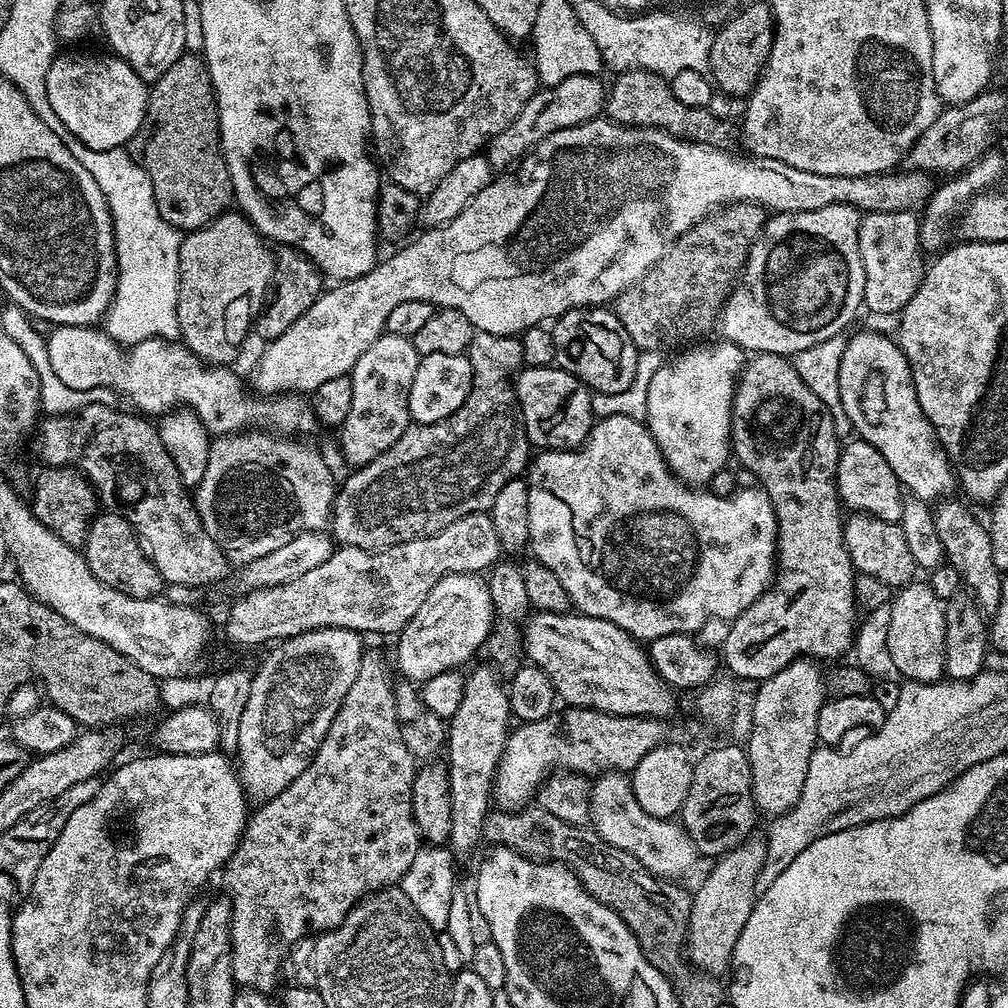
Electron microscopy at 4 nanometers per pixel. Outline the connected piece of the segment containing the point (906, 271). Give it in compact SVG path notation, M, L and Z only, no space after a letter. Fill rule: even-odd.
M912 210L867 213L860 221L860 253L864 271L863 307L880 316L895 317L903 312L926 271L926 256L920 246L920 216Z

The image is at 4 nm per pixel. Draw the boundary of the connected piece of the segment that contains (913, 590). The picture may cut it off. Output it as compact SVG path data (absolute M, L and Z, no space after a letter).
M913 582L904 585L890 601L890 630L888 631L888 653L894 658L901 677L905 681L917 680L919 684L935 684L945 675L944 621L945 601L934 594L931 583Z

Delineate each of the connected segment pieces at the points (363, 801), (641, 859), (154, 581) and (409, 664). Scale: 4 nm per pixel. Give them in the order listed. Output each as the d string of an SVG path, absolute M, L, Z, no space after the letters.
M376 648L370 649L369 652L367 649L360 657L358 678L354 678L354 686L350 686L346 698L342 698L342 706L306 770L302 770L302 774L298 774L298 778L294 778L294 782L290 782L290 786L286 786L282 794L278 794L273 800L263 801L257 807L260 809L257 812L255 809L249 815L248 823L245 824L244 832L240 836L240 843L236 845L234 854L222 872L222 877L224 876L225 882L228 883L227 899L232 901L232 976L241 989L268 990L276 971L280 968L280 963L284 960L284 955L291 950L292 944L298 943L303 936L311 937L313 934L337 928L348 917L350 910L364 897L371 896L382 888L399 885L406 872L410 870L415 855L422 847L420 831L412 817L412 783L416 777L418 764L407 749L406 742L403 741L401 722L396 716L395 700L394 680L388 677L383 654Z
M615 770L597 775L591 785L590 824L600 837L610 842L610 846L626 850L626 854L633 856L641 868L658 877L680 878L676 876L686 875L698 861L694 842L683 827L671 819L651 816L645 808L638 806L631 779Z
M101 511L93 520L88 537L84 539L82 553L96 579L128 596L140 599L159 597L166 587L127 515Z
M458 574L457 576L443 576L430 590L426 602L418 606L418 614L410 618L410 622L399 633L400 645L396 648L396 664L405 681L423 682L434 678L434 674L442 674L459 669L459 664L464 664L475 652L479 653L488 635L492 632L494 613L492 611L492 599L487 583L479 575Z

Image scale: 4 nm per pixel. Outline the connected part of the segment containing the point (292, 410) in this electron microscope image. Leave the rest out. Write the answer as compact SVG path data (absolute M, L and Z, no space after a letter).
M62 324L51 329L47 333L48 353L50 354L50 366L54 374L70 390L94 390L106 388L113 393L121 392L137 413L148 418L160 418L165 413L187 406L203 422L213 437L230 436L243 433L245 430L271 430L276 434L300 434L296 432L312 432L318 428L316 415L312 413L312 405L300 394L277 394L265 396L249 390L232 373L228 366L206 366L183 343L171 340L143 340L131 345L125 350L115 340L108 337L107 332L96 326L86 324Z

